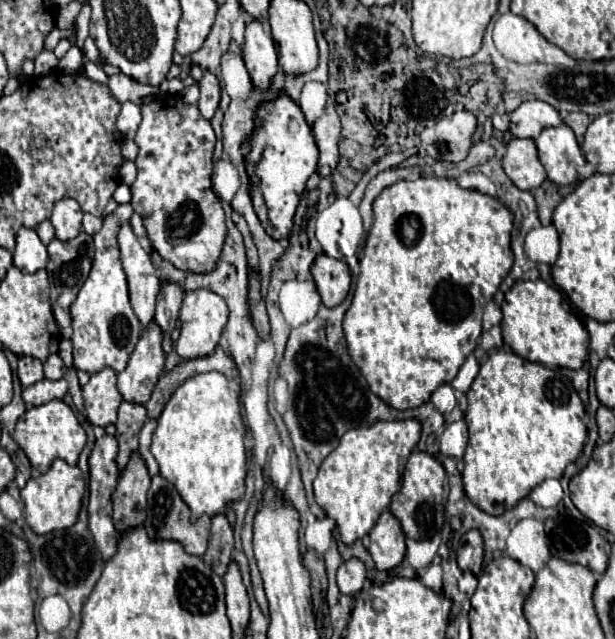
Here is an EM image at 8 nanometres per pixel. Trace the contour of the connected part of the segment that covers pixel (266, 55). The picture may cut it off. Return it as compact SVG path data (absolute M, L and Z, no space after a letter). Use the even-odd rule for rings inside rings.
M253 19L245 25L245 41L241 51L251 81L257 87L267 89L271 85L271 77L277 73L277 53L269 25L265 21Z

